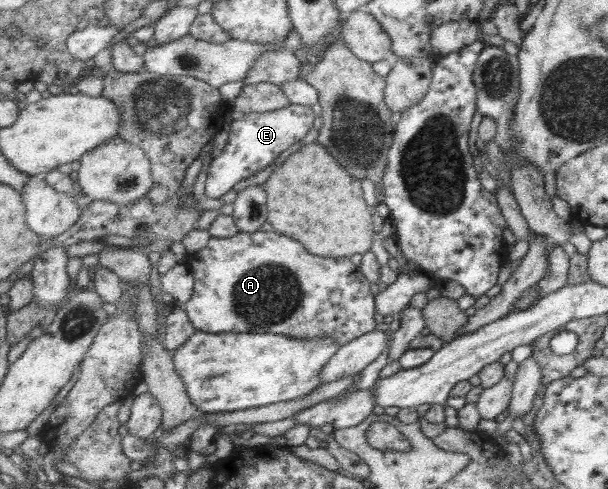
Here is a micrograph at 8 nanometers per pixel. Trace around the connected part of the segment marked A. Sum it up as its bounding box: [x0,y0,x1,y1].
[185,231,377,346]

